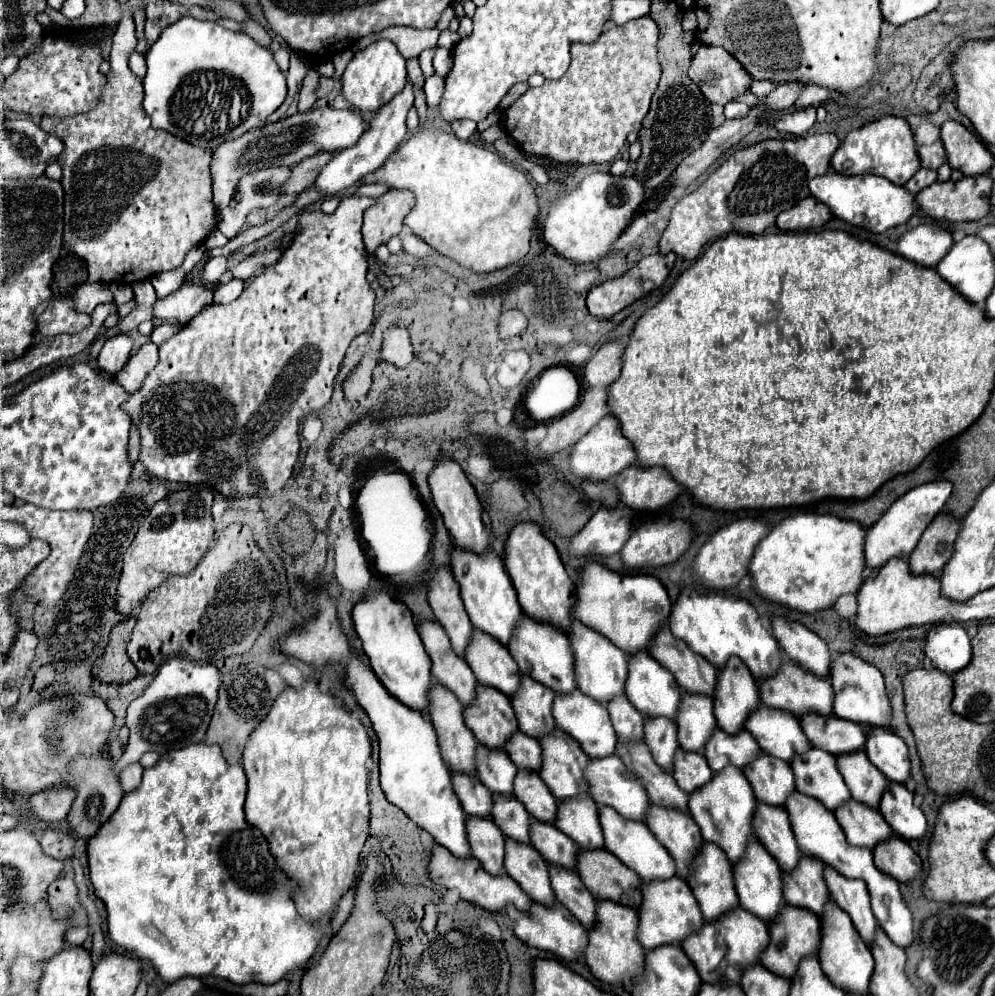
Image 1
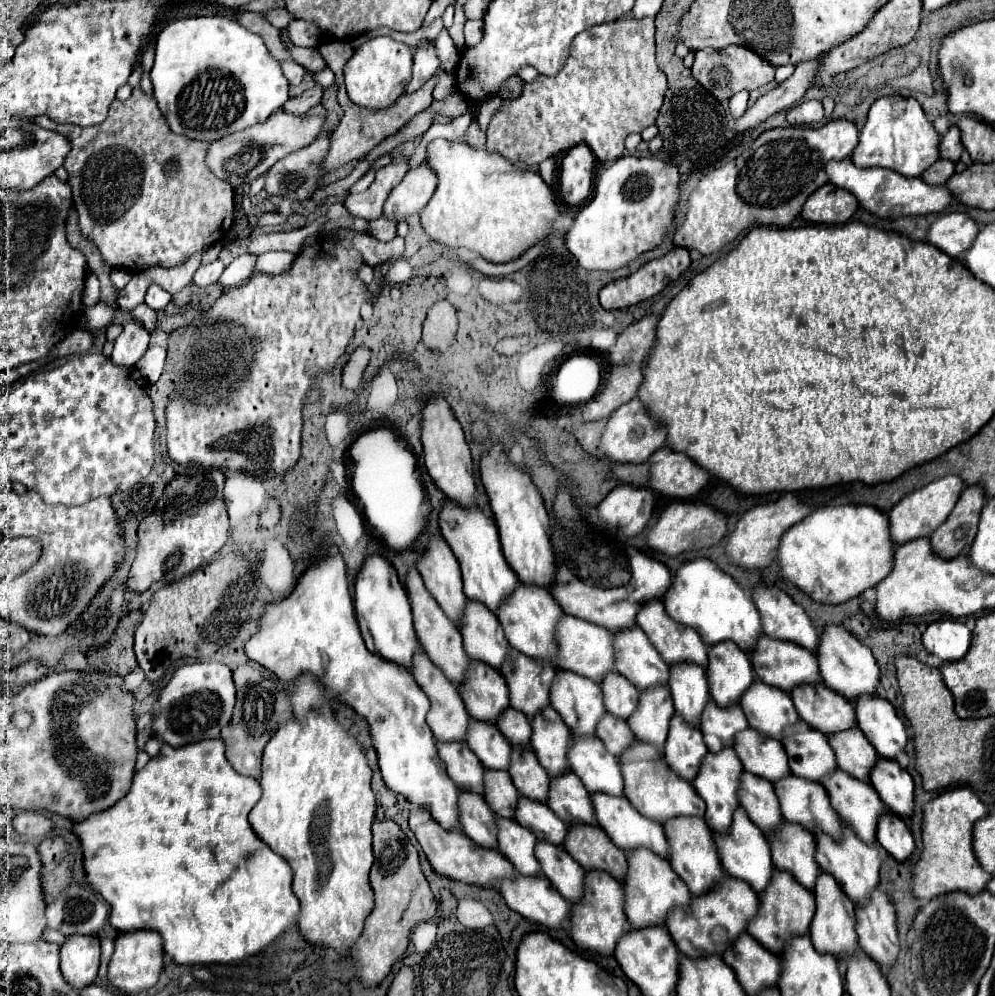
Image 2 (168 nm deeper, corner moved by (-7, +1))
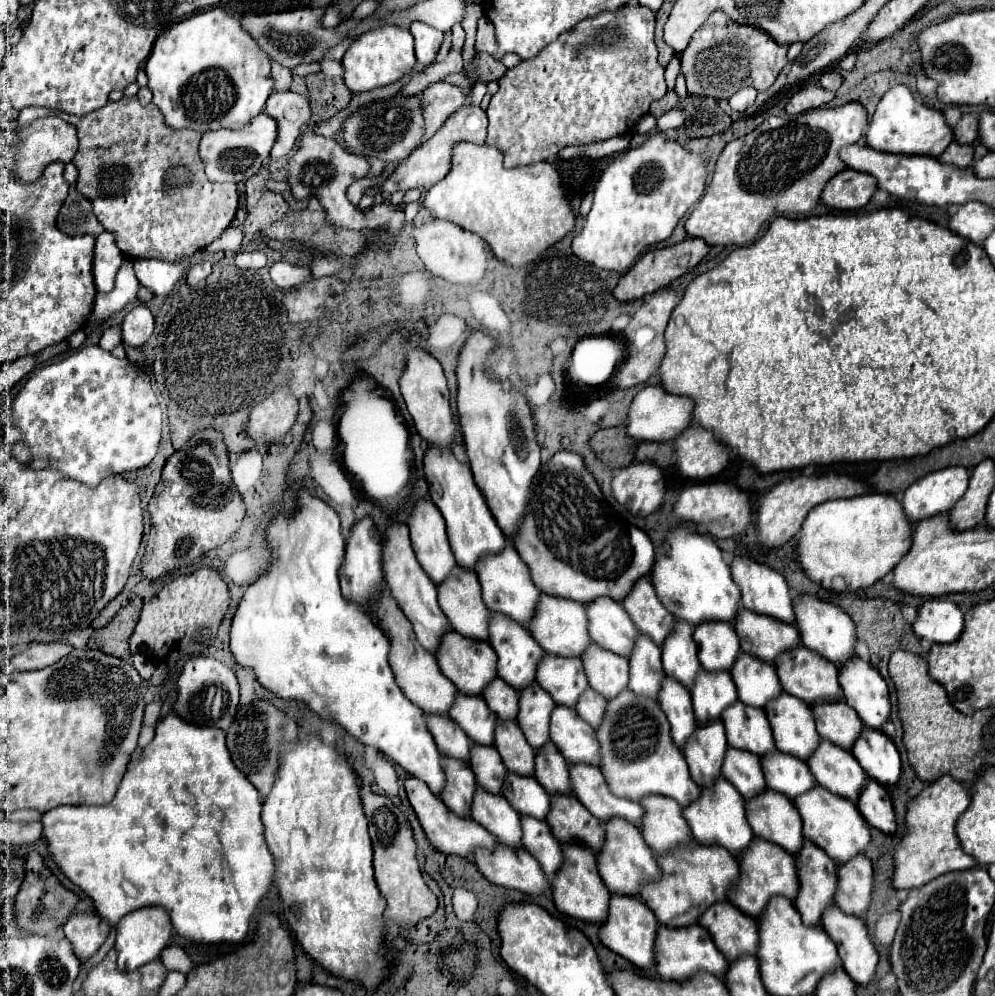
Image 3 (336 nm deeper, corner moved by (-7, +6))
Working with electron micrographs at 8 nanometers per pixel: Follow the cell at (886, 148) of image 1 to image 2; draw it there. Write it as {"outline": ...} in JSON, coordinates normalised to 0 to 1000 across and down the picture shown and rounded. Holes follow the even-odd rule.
{"outline":[[[892,95],[878,101],[874,107],[864,144],[856,154],[860,168],[890,168],[911,178],[923,178],[945,158],[945,136],[931,119],[925,103],[919,97]]]}

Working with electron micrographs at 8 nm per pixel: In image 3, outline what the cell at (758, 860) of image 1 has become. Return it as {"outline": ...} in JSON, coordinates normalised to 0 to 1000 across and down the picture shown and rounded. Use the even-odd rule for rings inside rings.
{"outline":[[[722,781],[722,789],[718,789],[718,795],[706,793],[702,805],[687,811],[687,821],[699,845],[708,849],[730,851],[740,861],[748,857],[758,843],[758,835],[754,833],[754,827],[750,823],[748,801],[742,797],[742,793],[738,793],[738,789],[734,789],[734,785],[730,785],[730,781]]]}

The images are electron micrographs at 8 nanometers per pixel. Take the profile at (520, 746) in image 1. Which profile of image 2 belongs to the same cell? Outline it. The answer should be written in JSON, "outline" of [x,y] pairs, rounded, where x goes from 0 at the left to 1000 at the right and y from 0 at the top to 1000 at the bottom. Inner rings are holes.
{"outline":[[[509,710],[509,714],[505,714],[505,718],[501,720],[501,732],[505,734],[505,738],[517,746],[517,748],[533,748],[533,724],[529,718],[525,718],[525,714],[517,714],[515,710]]]}

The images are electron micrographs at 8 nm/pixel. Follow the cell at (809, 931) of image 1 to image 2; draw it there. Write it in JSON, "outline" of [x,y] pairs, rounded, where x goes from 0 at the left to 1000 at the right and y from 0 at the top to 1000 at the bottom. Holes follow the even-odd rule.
{"outline":[[[778,872],[778,879],[776,879],[770,895],[766,895],[762,899],[764,899],[762,901],[764,911],[762,911],[762,917],[752,925],[750,935],[758,943],[762,943],[770,953],[774,953],[776,957],[784,957],[794,941],[812,937],[814,925],[820,915],[818,899],[816,899],[816,895],[810,895],[810,891],[806,891],[794,877]]]}

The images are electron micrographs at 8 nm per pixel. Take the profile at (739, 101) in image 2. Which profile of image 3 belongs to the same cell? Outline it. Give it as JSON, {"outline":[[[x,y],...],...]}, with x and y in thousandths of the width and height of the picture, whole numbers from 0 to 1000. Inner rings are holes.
{"outline":[[[746,88],[746,90],[740,92],[732,102],[734,102],[736,110],[740,110],[740,112],[750,112],[750,108],[756,106],[758,98],[760,98],[760,90],[758,90],[758,88]]]}

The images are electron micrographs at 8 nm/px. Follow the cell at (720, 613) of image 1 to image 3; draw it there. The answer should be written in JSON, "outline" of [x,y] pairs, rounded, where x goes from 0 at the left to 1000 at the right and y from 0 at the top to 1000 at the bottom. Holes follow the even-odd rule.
{"outline":[[[679,530],[671,536],[667,546],[669,556],[659,558],[659,566],[653,574],[653,582],[659,590],[663,604],[679,620],[702,629],[706,624],[740,624],[744,614],[744,590],[738,584],[734,570],[730,568],[724,550],[714,538],[693,534],[691,530]]]}

